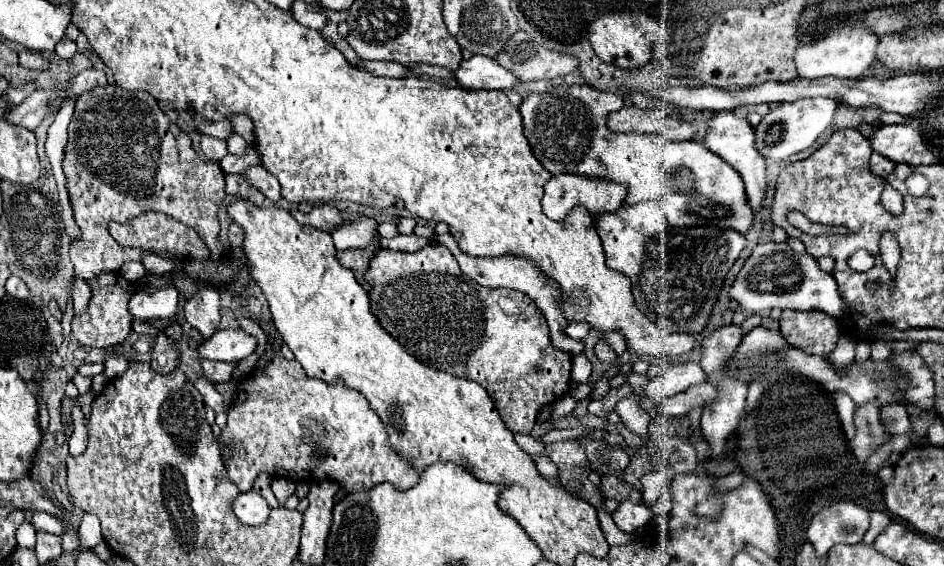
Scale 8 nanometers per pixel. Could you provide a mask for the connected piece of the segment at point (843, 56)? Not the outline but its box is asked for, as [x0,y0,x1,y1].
[793,14,879,80]

